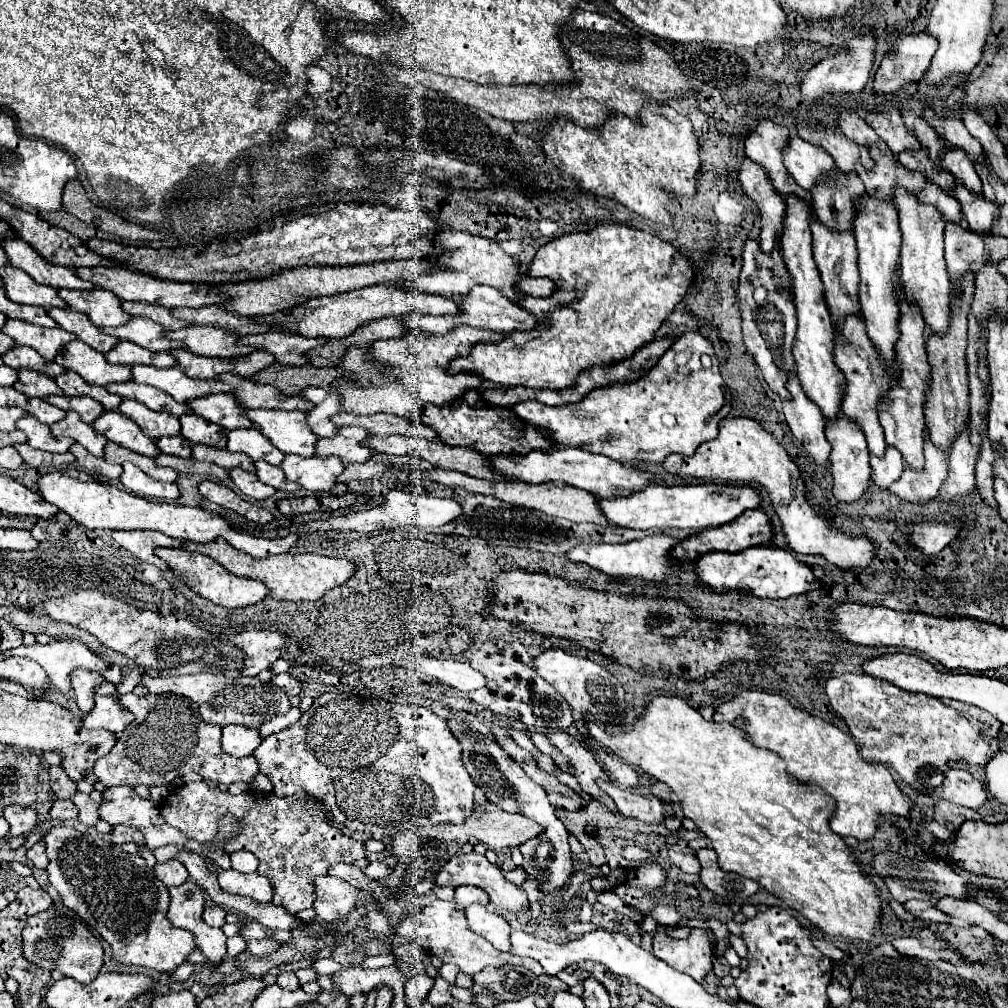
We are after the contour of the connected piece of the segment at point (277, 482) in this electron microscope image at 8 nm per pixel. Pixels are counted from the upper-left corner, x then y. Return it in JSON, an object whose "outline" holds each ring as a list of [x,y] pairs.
{"outline":[[[256,460],[254,466],[256,466],[256,476],[258,476],[258,480],[264,482],[264,484],[268,484],[268,486],[272,486],[272,488],[276,488],[276,490],[294,492],[294,490],[300,488],[300,486],[296,486],[296,484],[292,484],[292,482],[288,482],[288,480],[284,478],[284,472],[282,472],[280,466],[272,466],[272,464],[264,462],[264,460]]]}

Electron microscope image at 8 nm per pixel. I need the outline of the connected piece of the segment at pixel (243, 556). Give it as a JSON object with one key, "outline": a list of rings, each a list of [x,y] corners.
{"outline":[[[216,538],[208,544],[196,544],[196,542],[184,542],[182,544],[186,550],[196,550],[218,564],[222,564],[230,574],[250,578],[264,582],[270,588],[270,596],[276,600],[302,600],[302,598],[322,598],[322,594],[330,588],[336,588],[344,584],[348,578],[352,578],[356,566],[348,560],[336,560],[336,558],[326,558],[320,554],[294,554],[294,552],[284,552],[268,558],[254,558],[248,556],[246,552],[236,550],[232,544],[228,544],[224,538]]]}

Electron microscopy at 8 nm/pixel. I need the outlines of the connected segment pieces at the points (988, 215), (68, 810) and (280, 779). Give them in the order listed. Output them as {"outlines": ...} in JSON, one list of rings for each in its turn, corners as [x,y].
{"outlines":[[[[960,182],[956,184],[956,198],[962,206],[962,214],[966,216],[968,224],[970,224],[970,230],[980,236],[988,236],[992,230],[992,222],[998,216],[996,204],[988,202],[986,198],[976,198],[968,190],[964,190],[964,186],[960,186]]],[[[60,798],[54,800],[54,804],[52,804],[52,808],[50,808],[48,814],[54,820],[72,820],[72,818],[78,816],[76,814],[76,806],[70,800],[60,800]]],[[[300,718],[296,724],[280,730],[278,734],[266,736],[254,756],[260,764],[260,772],[274,784],[274,794],[292,796],[296,792],[306,792],[324,802],[324,794],[332,792],[332,778],[336,778],[336,770],[328,770],[324,762],[316,762],[316,758],[308,754],[308,746],[304,746],[304,730],[308,730],[308,718]]]]}

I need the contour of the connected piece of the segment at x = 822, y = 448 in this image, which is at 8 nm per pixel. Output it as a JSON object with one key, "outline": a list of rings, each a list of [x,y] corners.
{"outline":[[[790,376],[786,388],[792,394],[792,400],[784,402],[784,416],[794,438],[808,450],[808,454],[820,468],[828,468],[830,444],[824,436],[826,422],[824,418],[820,418],[820,410],[816,410],[816,406],[812,406],[812,402],[804,398],[804,390],[800,390],[800,382],[796,382],[796,376]]]}

